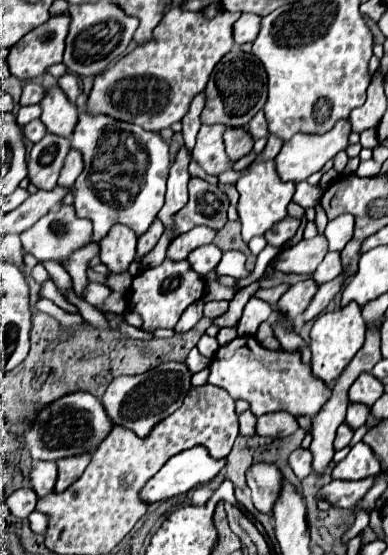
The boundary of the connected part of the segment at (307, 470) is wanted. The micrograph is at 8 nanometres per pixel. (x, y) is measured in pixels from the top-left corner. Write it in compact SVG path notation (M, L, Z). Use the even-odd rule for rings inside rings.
M302 447L294 449L294 451L290 453L288 463L290 463L290 467L294 469L294 473L296 473L298 479L304 479L306 475L312 473L312 467L310 467L310 463L312 463L312 453L310 453L308 449L302 449Z

